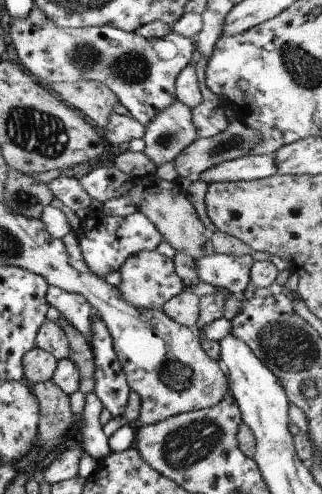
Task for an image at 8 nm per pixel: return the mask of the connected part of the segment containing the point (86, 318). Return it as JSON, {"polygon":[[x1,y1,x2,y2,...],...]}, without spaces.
{"polygon":[[54,285,47,290,48,305,60,312,59,322,66,320,82,334,88,342,92,340,90,316,94,313,92,306,82,294,68,293]]}

